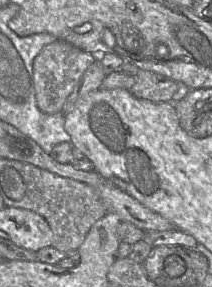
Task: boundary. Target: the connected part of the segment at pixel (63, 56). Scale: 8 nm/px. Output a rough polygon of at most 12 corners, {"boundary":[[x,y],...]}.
{"boundary":[[64,41],[34,59],[39,109],[66,113],[97,56]]}

